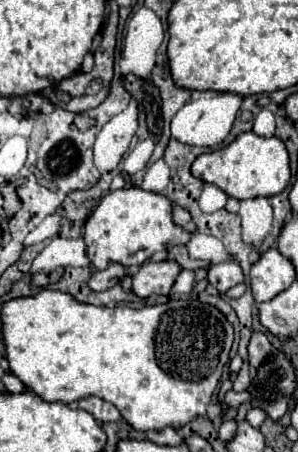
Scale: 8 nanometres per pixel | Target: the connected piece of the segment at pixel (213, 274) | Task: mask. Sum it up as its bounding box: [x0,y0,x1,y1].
[208,260,244,294]

